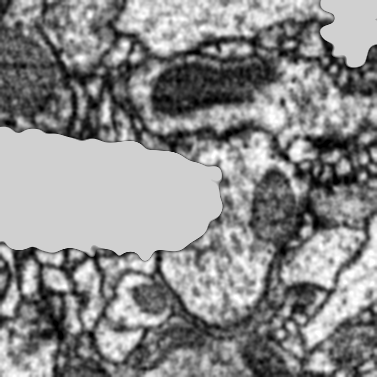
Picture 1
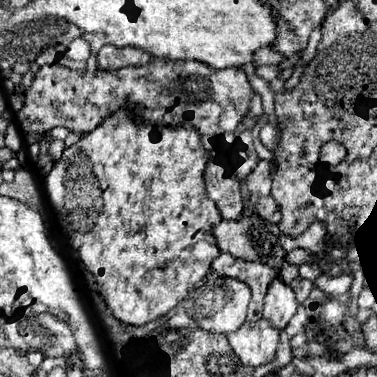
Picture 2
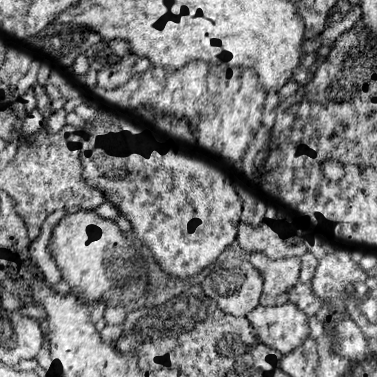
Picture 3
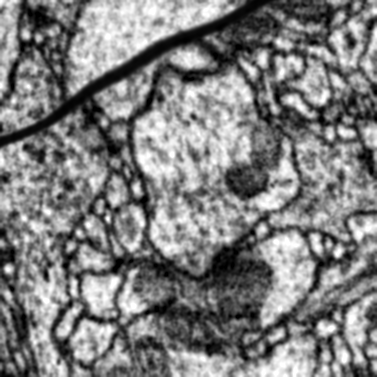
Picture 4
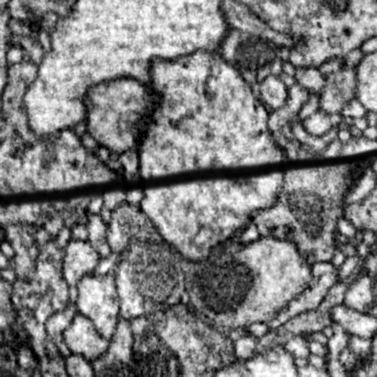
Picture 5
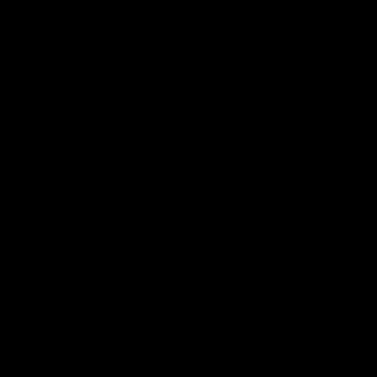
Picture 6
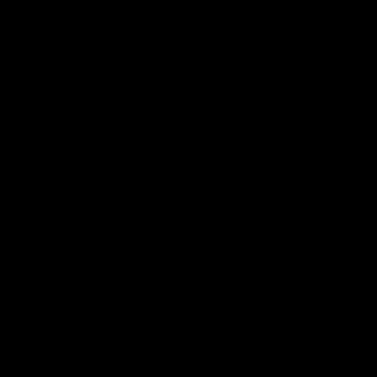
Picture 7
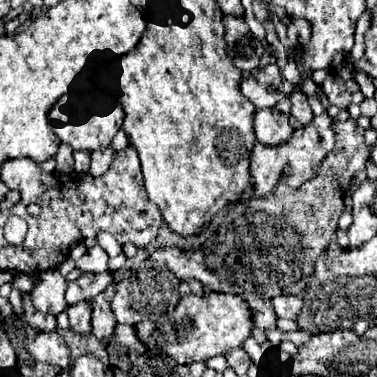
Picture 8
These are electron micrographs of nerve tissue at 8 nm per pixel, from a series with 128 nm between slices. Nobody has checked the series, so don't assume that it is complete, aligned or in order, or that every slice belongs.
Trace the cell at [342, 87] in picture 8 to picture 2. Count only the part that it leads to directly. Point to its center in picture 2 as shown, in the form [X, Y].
[171, 92]

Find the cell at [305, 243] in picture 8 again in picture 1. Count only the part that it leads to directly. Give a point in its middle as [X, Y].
[343, 203]

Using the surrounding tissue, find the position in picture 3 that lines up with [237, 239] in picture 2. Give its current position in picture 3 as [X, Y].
[253, 226]

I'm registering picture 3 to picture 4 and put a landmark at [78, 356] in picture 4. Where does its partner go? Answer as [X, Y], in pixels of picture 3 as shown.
[301, 343]

